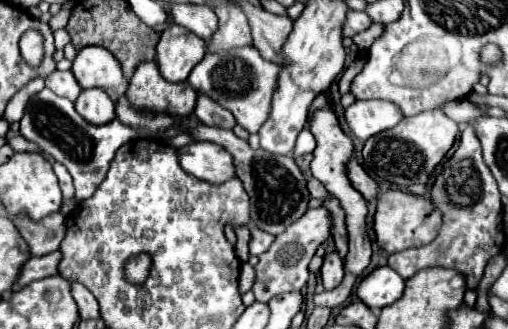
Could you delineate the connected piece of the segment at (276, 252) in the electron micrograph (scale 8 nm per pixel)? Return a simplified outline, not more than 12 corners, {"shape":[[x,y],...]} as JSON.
{"shape":[[324,207],[308,209],[258,257],[256,301],[302,291],[330,235]]}

